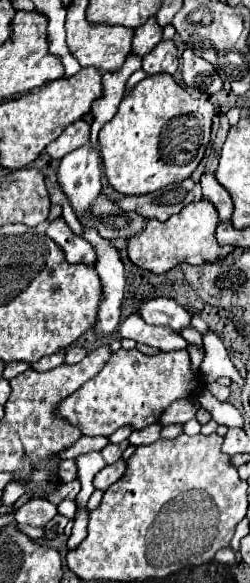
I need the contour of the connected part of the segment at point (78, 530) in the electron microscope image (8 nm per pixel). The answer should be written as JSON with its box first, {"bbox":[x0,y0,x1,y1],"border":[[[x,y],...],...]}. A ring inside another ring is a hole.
{"bbox":[67,510,89,550],"border":[[[77,510],[77,516],[73,520],[75,526],[73,526],[73,532],[71,532],[69,542],[67,542],[67,546],[71,550],[75,550],[87,538],[87,520],[89,520],[89,514],[85,514],[83,510]]]}

